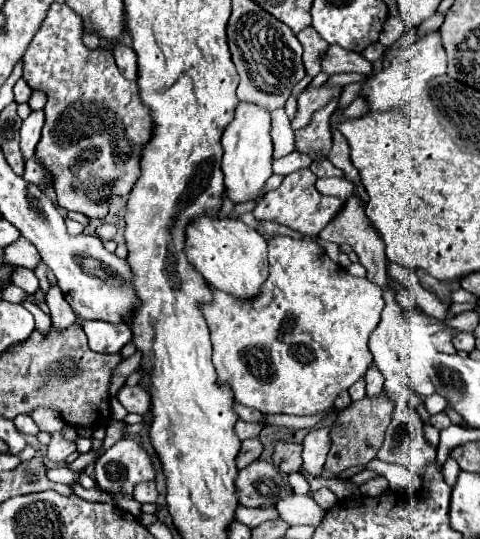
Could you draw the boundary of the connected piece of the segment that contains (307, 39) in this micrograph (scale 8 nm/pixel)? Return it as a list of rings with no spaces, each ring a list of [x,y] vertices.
[[[311,26],[307,30],[301,30],[297,34],[297,40],[303,44],[303,64],[309,76],[315,76],[321,72],[321,58],[327,52],[327,42],[323,42],[323,38],[319,38],[319,34],[315,34],[315,30],[311,30]]]

